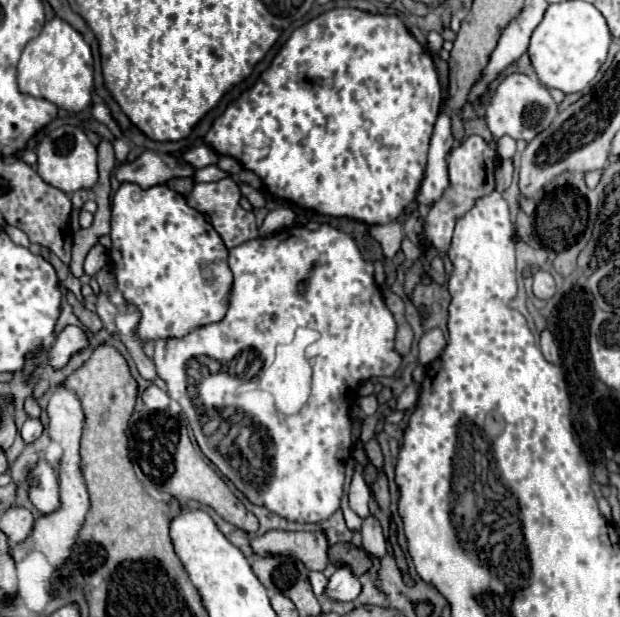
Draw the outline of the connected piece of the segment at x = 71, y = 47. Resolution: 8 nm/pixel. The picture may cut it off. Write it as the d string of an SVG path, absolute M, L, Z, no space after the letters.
M60 17L48 21L38 37L22 51L18 61L18 89L26 95L46 99L70 113L84 111L92 101L92 53L82 35Z

